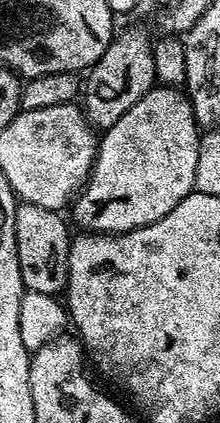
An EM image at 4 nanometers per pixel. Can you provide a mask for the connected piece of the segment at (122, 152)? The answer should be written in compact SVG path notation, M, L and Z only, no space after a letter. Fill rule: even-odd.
M179 86L150 88L136 104L125 110L125 114L121 114L121 118L117 118L117 122L113 122L111 128L102 133L91 174L70 205L70 219L75 219L80 229L114 234L149 226L165 218L165 214L169 214L169 210L173 210L173 206L184 200L195 187L200 139L201 128L195 122L191 99L186 91Z

